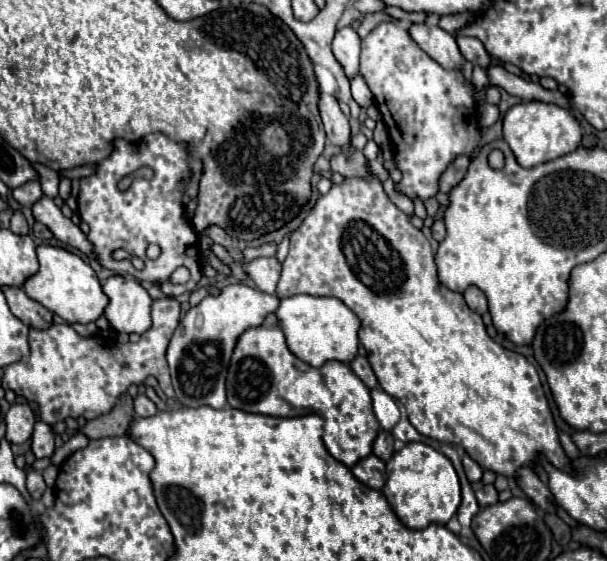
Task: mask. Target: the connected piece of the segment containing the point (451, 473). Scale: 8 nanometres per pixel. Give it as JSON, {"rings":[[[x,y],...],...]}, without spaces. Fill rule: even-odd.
{"rings":[[[407,443],[386,463],[387,480],[382,489],[397,517],[411,529],[431,523],[445,525],[461,503],[461,487],[451,461],[425,443]]]}

